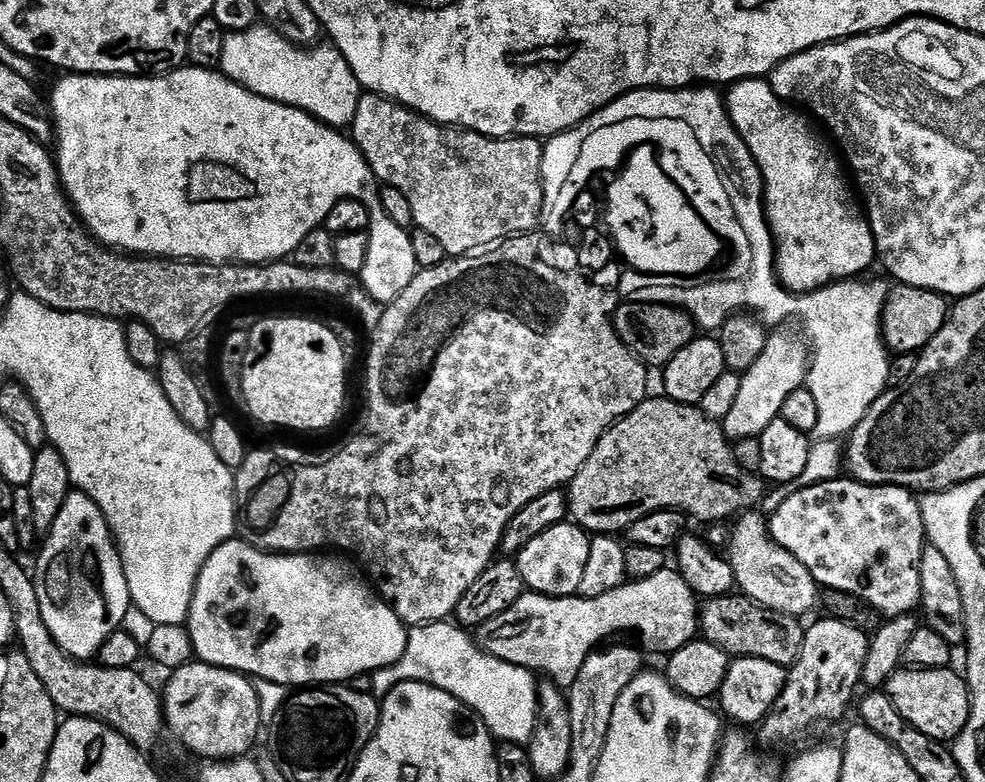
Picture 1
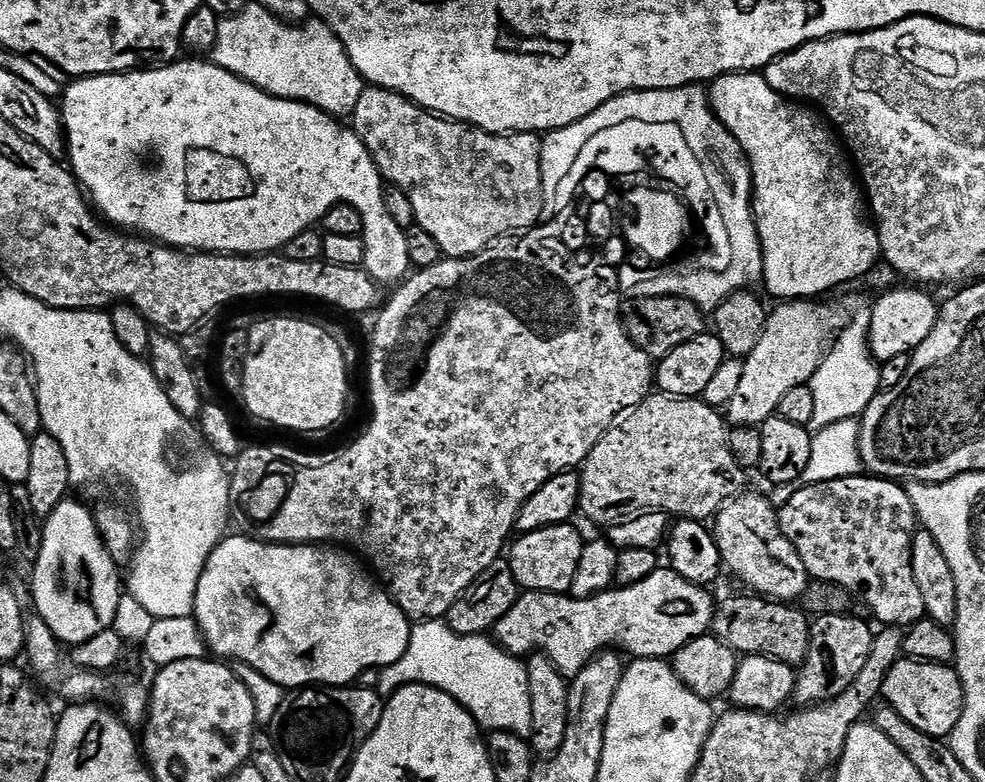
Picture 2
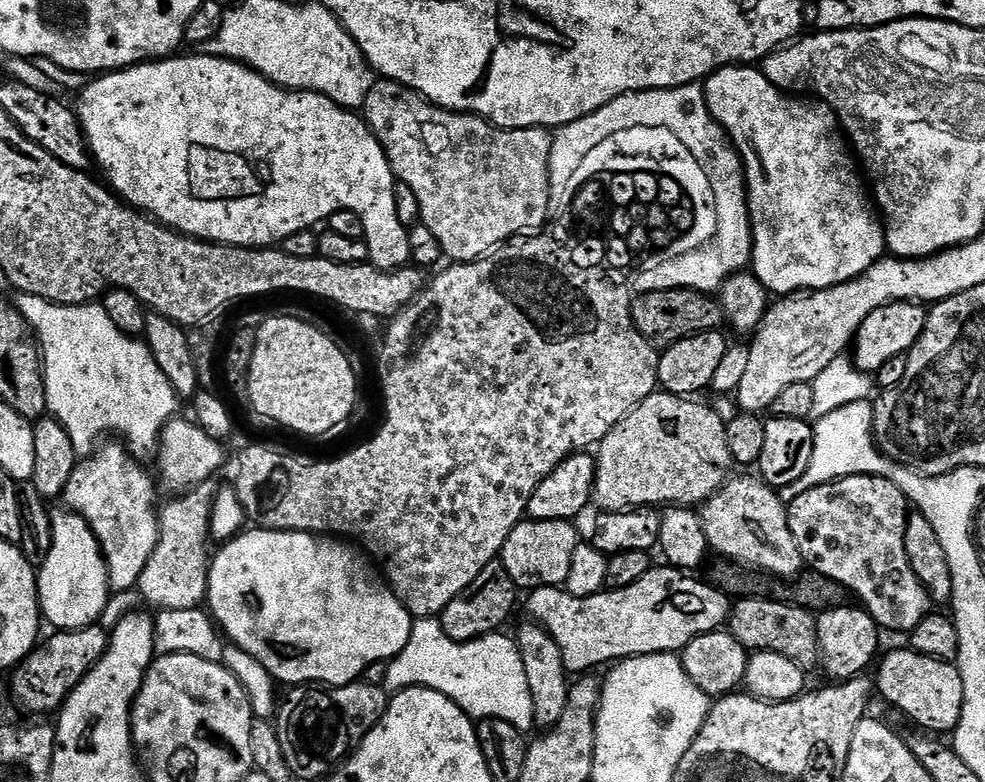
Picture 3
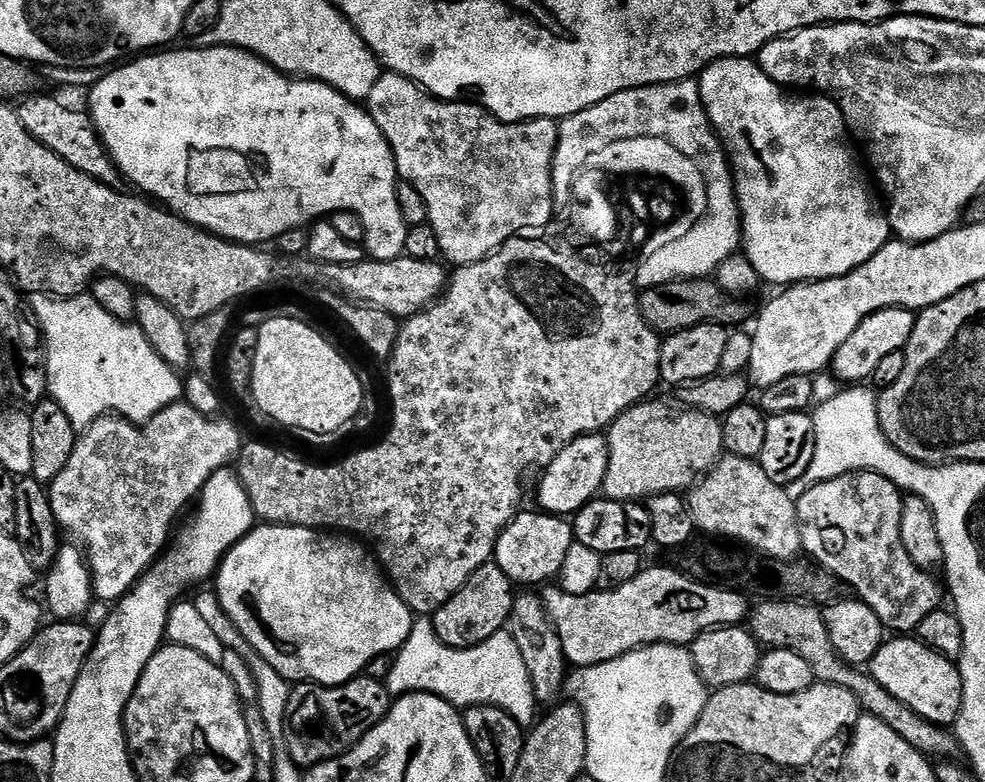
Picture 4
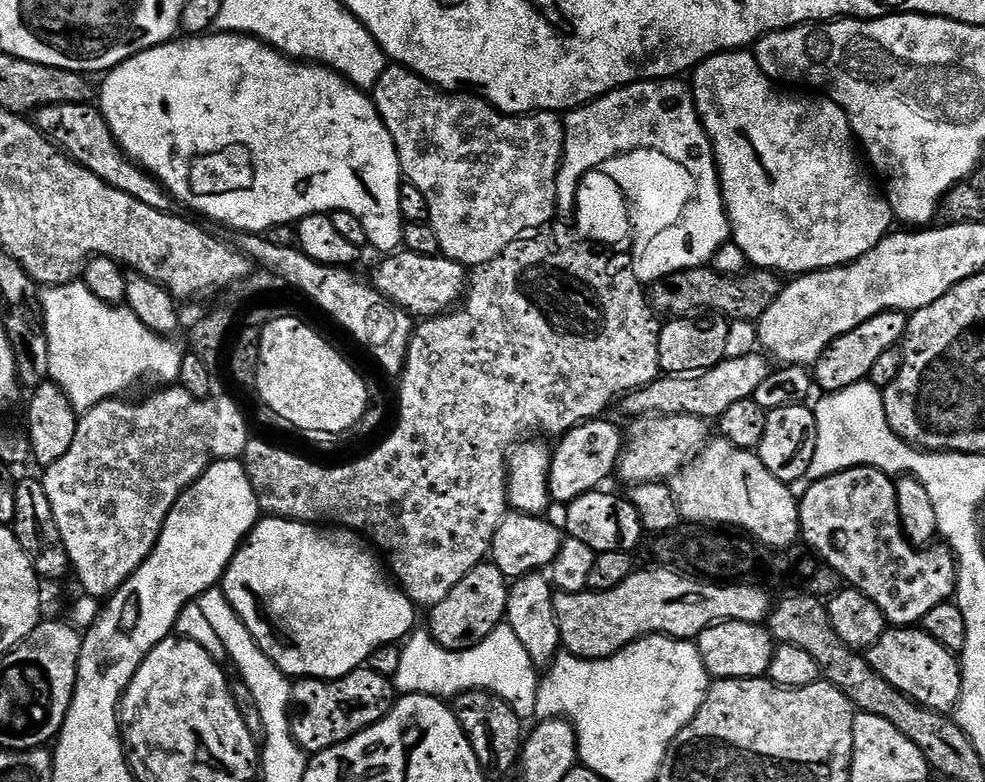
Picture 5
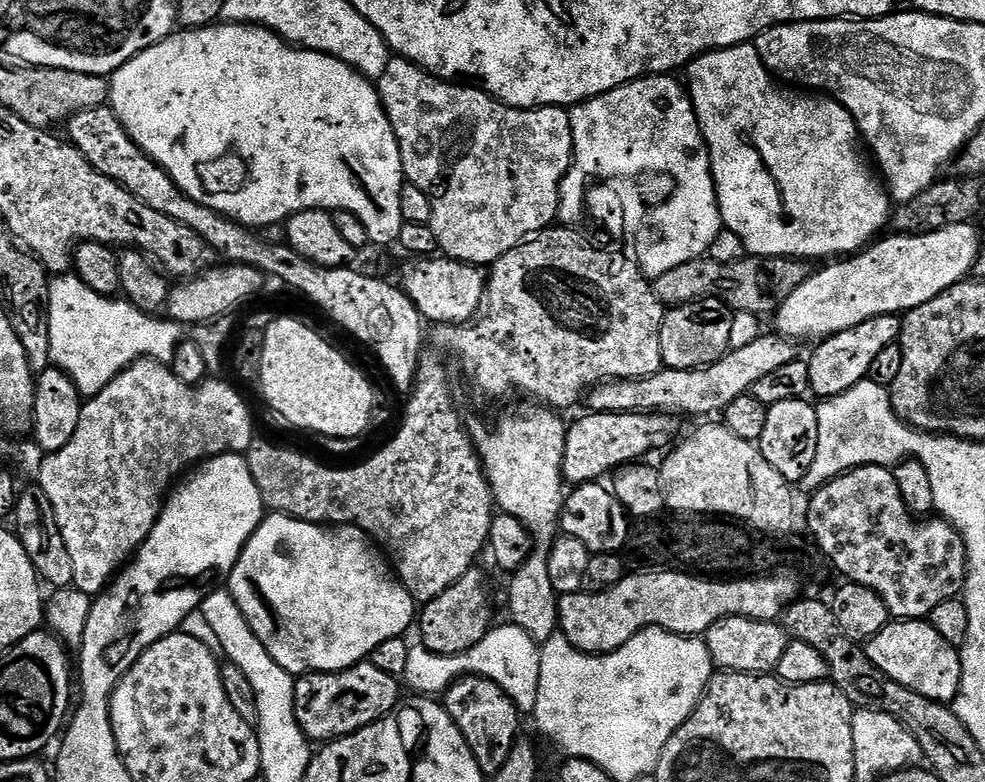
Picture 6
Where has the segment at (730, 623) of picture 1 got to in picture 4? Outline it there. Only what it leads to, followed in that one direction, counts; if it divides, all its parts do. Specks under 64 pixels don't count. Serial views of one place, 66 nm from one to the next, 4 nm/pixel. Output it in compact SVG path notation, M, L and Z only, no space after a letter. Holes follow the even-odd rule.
M799 599L790 600L760 600L759 603L751 609L750 612L750 631L756 643L765 649L771 650L781 648L782 650L795 650L806 658L810 665L810 670L814 670L817 681L821 684L833 684L842 686L854 694L854 698L860 703L861 713L878 718L878 722L886 722L898 738L906 738L914 750L918 750L923 756L929 758L939 758L941 761L948 762L953 759L952 756L958 752L958 741L947 727L939 724L931 724L926 718L914 714L906 702L898 702L874 678L859 667L847 664L843 658L834 650L830 642L830 636L826 630L824 613L815 604L806 604Z

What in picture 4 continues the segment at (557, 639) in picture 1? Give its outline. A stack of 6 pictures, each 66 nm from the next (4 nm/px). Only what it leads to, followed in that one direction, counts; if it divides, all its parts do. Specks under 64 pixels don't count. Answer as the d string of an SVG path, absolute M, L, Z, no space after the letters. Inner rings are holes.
M645 567L626 586L618 586L613 592L597 590L585 596L566 594L559 586L545 587L542 599L558 638L562 638L562 650L569 665L589 668L645 644L688 646L709 628L736 626L743 616L745 619L749 615L750 604L731 592L728 589L731 587L713 586L680 572Z

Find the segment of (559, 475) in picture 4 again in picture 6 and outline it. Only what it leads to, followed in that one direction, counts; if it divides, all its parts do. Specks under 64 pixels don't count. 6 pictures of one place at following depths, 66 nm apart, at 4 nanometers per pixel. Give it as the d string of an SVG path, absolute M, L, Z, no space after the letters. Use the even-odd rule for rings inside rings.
M589 411L587 415L573 424L571 421L568 428L564 451L564 478L572 486L591 484L604 478L600 476L607 472L612 474L633 462L643 461L644 455L655 448L667 449L677 439L676 431L681 424L675 415L662 412L610 414Z

